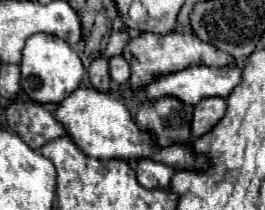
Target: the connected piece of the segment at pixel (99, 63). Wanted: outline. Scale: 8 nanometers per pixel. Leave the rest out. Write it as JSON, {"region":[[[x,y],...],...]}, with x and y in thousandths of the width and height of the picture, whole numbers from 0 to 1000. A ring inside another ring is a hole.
{"region":[[[374,257],[343,295],[343,314],[336,314],[336,381],[343,381],[343,400],[351,400],[358,429],[404,438],[419,371],[411,371],[411,286],[389,257]]]}

